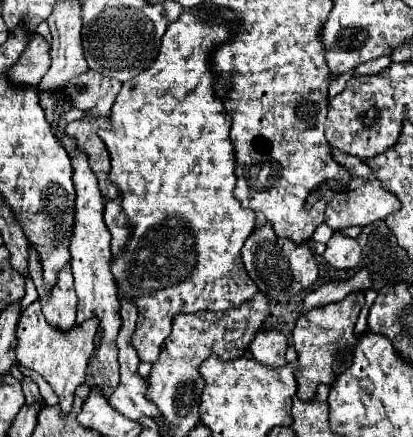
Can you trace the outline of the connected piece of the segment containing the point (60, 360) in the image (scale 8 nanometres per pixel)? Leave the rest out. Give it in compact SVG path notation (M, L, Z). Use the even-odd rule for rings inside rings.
M34 301L32 305L22 309L22 317L20 317L20 323L16 329L16 333L18 333L16 359L22 367L28 367L28 369L40 373L50 383L50 387L54 389L54 393L60 399L62 415L70 413L72 401L74 401L74 389L84 383L86 367L94 353L94 335L98 331L98 325L100 325L100 319L94 317L80 325L74 325L70 331L60 331L60 329L52 327L50 323L46 323L40 301Z

